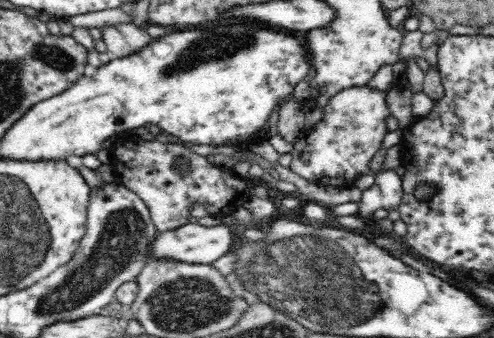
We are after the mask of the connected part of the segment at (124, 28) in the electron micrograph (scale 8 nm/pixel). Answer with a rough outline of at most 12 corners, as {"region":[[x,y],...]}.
{"region":[[133,22],[101,26],[111,59],[135,53],[151,39]]}

